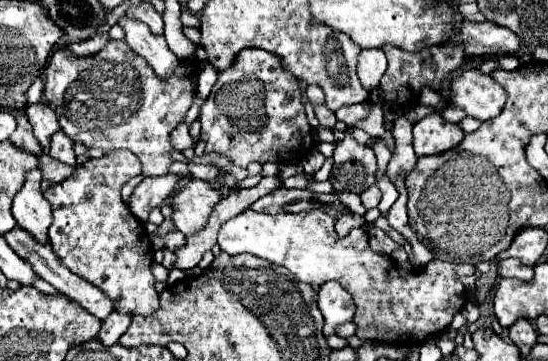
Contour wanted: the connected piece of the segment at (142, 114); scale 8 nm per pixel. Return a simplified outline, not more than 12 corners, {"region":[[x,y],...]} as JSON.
{"region":[[110,39],[54,51],[44,97],[62,131],[142,177],[174,163],[170,133],[196,91],[198,61],[160,81]]}

